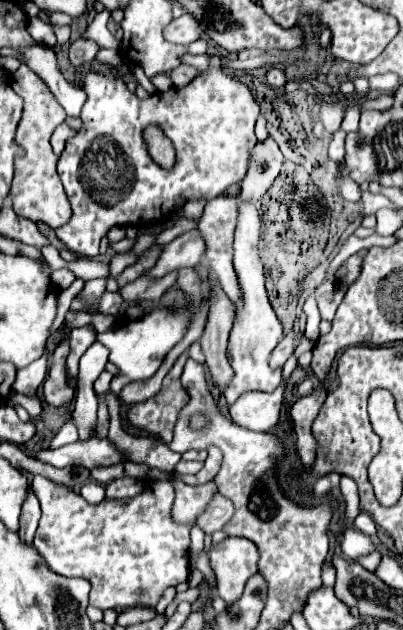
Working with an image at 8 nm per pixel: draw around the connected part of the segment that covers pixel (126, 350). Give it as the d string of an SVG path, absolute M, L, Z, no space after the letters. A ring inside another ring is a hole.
M154 308L148 316L140 320L120 320L120 324L114 330L98 334L98 340L104 342L104 346L110 350L108 360L122 372L120 376L112 378L110 382L112 392L120 392L128 382L134 382L134 380L148 380L162 364L162 358L166 356L166 352L184 336L188 328L188 320L190 320L188 312L172 314L172 312Z

